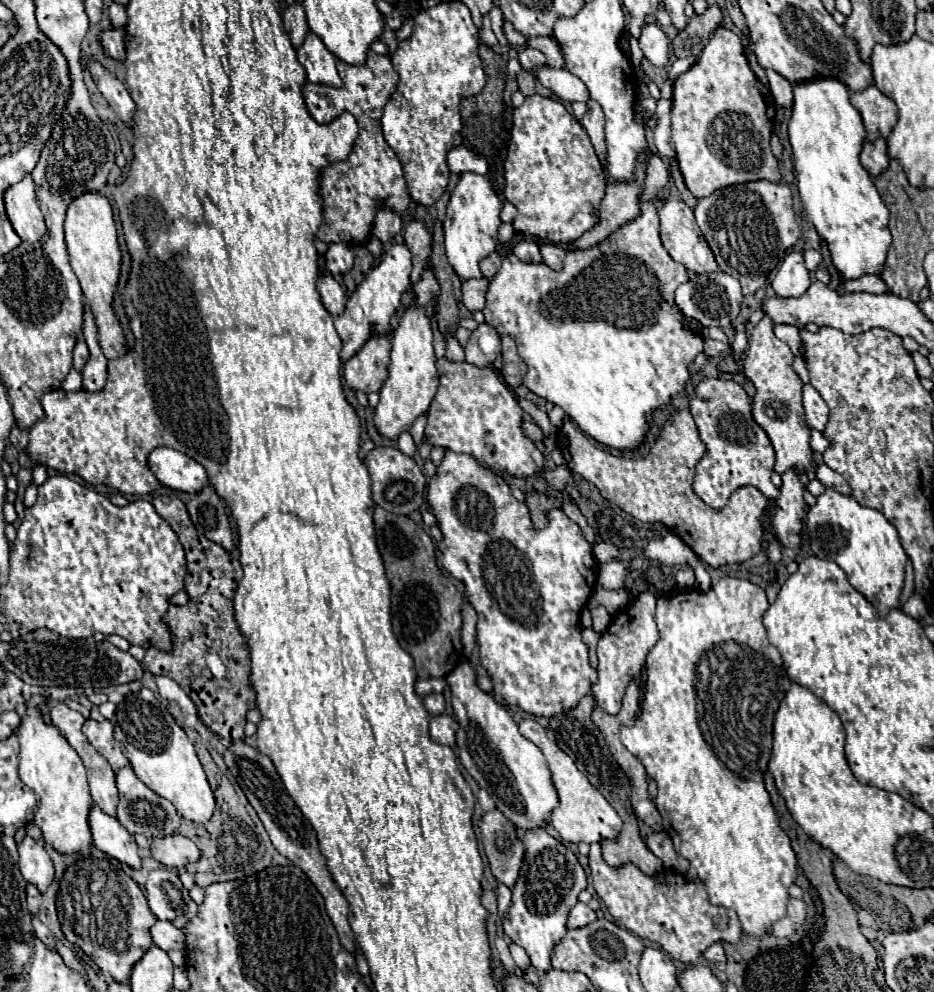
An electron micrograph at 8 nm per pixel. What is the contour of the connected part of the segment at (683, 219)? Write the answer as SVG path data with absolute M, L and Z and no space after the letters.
M670 192L664 196L662 200L662 206L658 208L658 216L660 216L660 238L662 238L662 244L664 248L668 250L668 254L684 264L688 270L696 272L696 274L702 274L702 272L714 272L718 270L718 264L714 260L714 254L712 250L708 248L696 220L694 220L694 214L692 214L692 208L684 204L684 200L672 196Z

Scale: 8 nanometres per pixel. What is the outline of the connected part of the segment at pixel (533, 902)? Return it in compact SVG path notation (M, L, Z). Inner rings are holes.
M544 828L520 830L520 840L526 848L520 876L512 888L512 904L502 920L504 934L526 950L532 966L550 970L550 952L566 934L566 918L578 902L578 894L586 888L586 874L576 854L550 836Z

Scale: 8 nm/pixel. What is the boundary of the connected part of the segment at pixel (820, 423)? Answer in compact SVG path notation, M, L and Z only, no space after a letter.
M804 384L802 388L802 400L804 400L804 412L808 426L822 430L828 422L828 406L822 400L820 392L812 384Z

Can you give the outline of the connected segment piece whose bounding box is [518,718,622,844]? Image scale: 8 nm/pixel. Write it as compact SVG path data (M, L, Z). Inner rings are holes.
M524 718L518 724L518 728L520 728L522 736L532 740L542 750L542 754L544 754L544 758L548 762L548 768L552 772L552 784L556 788L556 794L558 794L560 802L554 808L554 812L550 812L548 824L562 836L562 840L574 842L574 844L578 844L578 842L592 844L592 842L602 842L604 838L618 836L618 832L622 828L620 816L610 806L610 802L588 782L586 774L576 768L576 764L570 760L570 756L566 756L558 748L558 744L554 744L554 740L548 738L546 728L542 728L534 718Z

